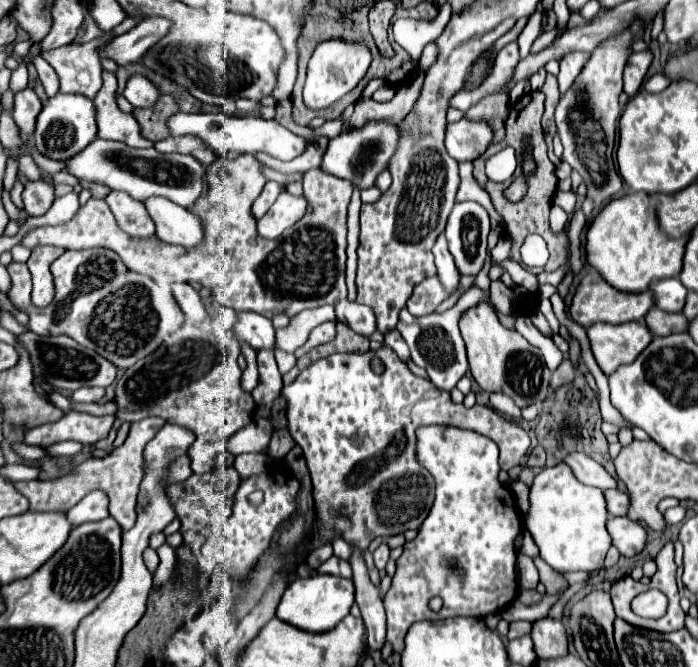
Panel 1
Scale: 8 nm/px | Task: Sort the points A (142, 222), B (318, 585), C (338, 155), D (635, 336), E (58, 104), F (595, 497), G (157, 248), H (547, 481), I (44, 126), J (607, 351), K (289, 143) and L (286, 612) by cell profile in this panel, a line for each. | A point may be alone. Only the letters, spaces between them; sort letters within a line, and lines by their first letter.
A
B L
C
D J
E I
F H
G
K

